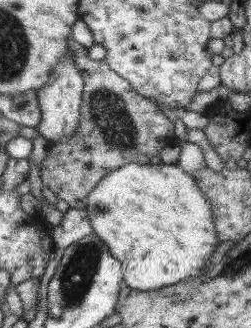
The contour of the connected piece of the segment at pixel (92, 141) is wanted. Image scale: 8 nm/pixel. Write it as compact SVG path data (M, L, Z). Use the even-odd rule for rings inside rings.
M71 35L67 44L84 81L80 124L71 135L48 145L39 177L43 186L67 203L69 209L85 209L88 195L105 174L125 164L148 165L163 146L173 146L177 140L173 138L173 124L169 124L161 110L139 96L130 83L109 69L104 59L93 58Z

